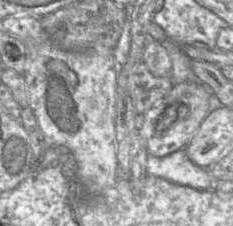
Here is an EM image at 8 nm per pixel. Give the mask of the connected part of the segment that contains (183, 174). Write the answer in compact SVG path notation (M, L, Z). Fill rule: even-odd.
M185 149L177 150L164 157L148 155L146 169L150 176L197 190L208 190L214 187L214 179L209 169L194 164L188 158Z

